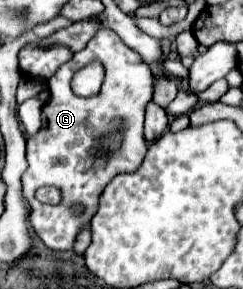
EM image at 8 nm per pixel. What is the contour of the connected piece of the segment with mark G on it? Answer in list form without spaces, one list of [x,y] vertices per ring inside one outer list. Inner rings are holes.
[[[101,27],[97,31],[97,35],[87,43],[87,47],[79,53],[73,55],[73,59],[69,59],[69,63],[63,63],[53,77],[49,77],[47,87],[51,91],[49,101],[43,105],[41,109],[41,129],[27,139],[27,161],[29,161],[29,169],[23,173],[23,193],[25,199],[31,207],[31,227],[35,229],[35,233],[39,235],[39,239],[53,251],[69,251],[73,247],[75,235],[79,233],[79,229],[91,221],[91,217],[97,211],[99,205],[99,195],[103,193],[103,189],[107,187],[107,183],[119,175],[119,173],[131,173],[135,171],[143,159],[145,159],[145,151],[147,151],[147,143],[143,137],[143,119],[145,119],[145,107],[147,103],[153,99],[153,73],[149,69],[149,65],[141,59],[141,55],[137,51],[133,51],[131,47],[127,47],[117,35],[115,31],[109,31],[107,27]],[[91,61],[99,61],[105,67],[105,79],[101,85],[101,91],[93,97],[77,97],[71,91],[71,77],[75,75],[75,71],[79,71],[81,67],[89,65]],[[43,185],[53,185],[59,187],[63,193],[63,201],[55,207],[51,205],[43,205],[35,199],[35,191]],[[79,203],[83,205],[81,213],[73,213],[69,209],[69,205]]]

